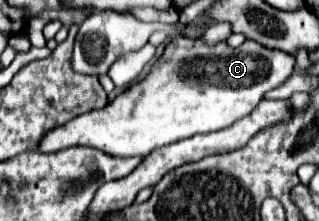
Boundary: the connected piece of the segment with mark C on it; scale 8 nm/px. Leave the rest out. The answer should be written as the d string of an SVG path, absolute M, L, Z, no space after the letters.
M173 37L165 43L163 55L155 59L151 71L143 81L119 93L103 109L87 111L67 121L65 125L51 129L51 133L43 137L39 151L55 153L69 147L93 147L117 157L131 157L131 155L145 157L157 147L193 137L197 133L211 133L225 129L233 125L237 119L249 115L269 89L281 85L293 73L293 63L295 63L293 55L281 53L277 49L267 49L263 45L257 45L257 41L249 41L249 39L245 39L245 43L241 43L239 47L229 47L225 41L209 45L203 39Z

